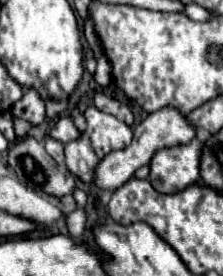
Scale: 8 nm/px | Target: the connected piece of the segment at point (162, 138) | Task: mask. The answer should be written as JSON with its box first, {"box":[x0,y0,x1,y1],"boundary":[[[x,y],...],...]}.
{"box":[96,106,196,190],"boundary":[[[168,106],[168,108],[162,108],[158,112],[152,112],[148,114],[134,130],[134,138],[132,138],[132,144],[124,150],[118,150],[118,152],[110,152],[96,168],[96,184],[98,188],[104,188],[104,190],[118,190],[124,182],[128,182],[134,172],[140,168],[140,166],[146,166],[152,156],[156,154],[156,150],[160,148],[166,148],[166,146],[180,146],[180,144],[188,144],[192,138],[196,136],[196,128],[194,124],[186,118],[186,114],[182,114],[180,110]]]}

